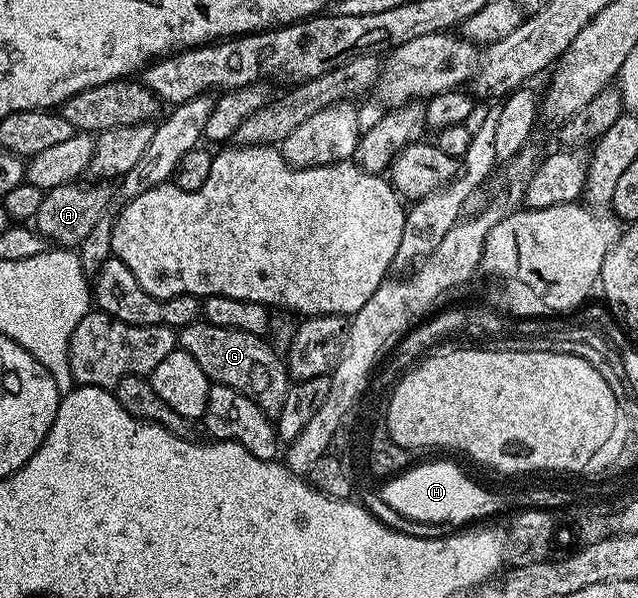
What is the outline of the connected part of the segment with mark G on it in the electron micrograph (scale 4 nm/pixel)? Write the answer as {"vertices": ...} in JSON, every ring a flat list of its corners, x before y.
{"vertices":[[206,320,191,322,177,334,180,349,188,351,214,385,233,388,251,400,270,418,276,418,288,395,291,377,286,363,263,342,260,335,221,328]]}

